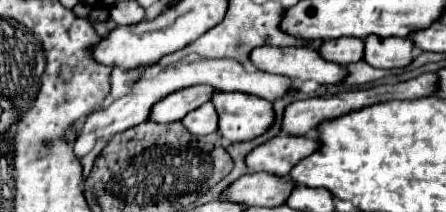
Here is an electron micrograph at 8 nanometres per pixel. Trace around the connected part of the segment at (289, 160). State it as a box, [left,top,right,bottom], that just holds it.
[245,134,321,176]

